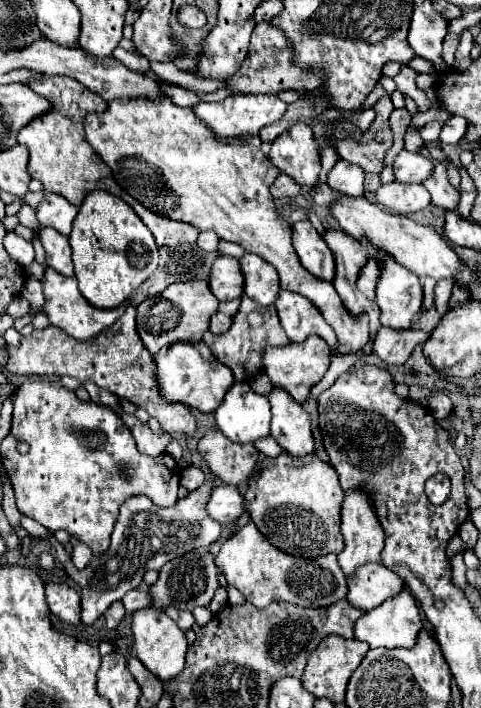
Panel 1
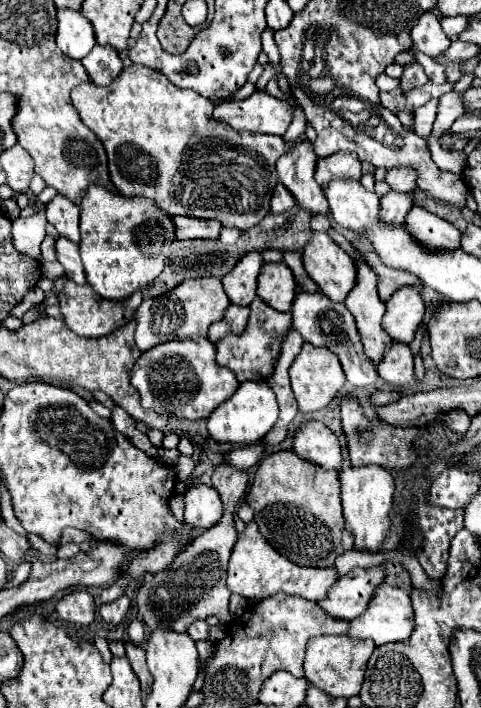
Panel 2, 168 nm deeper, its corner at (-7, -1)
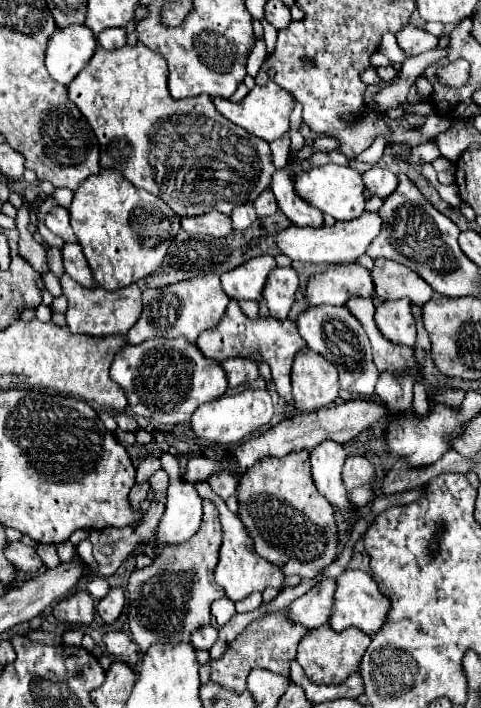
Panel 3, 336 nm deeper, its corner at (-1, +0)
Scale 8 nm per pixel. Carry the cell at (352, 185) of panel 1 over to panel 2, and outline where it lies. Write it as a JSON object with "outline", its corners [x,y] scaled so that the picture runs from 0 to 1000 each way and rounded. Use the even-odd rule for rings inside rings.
{"outline":[[[699,215],[690,220],[665,223],[657,229],[657,257],[665,263],[678,263],[690,251],[740,251],[753,249],[753,232],[732,220],[732,215]]]}

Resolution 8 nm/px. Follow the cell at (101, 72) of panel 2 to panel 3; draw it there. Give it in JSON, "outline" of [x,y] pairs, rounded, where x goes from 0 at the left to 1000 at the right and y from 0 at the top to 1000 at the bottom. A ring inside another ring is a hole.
{"outline":[[[220,41],[204,49],[204,64],[220,72],[249,69],[262,64],[262,44],[258,41]]]}

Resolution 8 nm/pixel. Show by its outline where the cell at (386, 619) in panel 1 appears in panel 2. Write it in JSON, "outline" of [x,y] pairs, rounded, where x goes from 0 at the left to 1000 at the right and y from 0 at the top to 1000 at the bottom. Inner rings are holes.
{"outline":[[[794,822],[782,831],[761,864],[740,870],[736,876],[728,876],[723,898],[728,901],[773,901],[782,907],[782,912],[794,912],[807,907],[844,904],[857,890],[861,890],[861,862],[857,862],[848,836],[832,833],[832,831],[815,831],[802,822]]]}

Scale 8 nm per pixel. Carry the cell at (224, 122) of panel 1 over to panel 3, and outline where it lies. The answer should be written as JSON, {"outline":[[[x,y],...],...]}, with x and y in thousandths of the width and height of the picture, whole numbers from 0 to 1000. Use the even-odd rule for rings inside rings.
{"outline":[[[549,120],[549,123],[528,123],[499,145],[482,145],[474,140],[462,137],[445,137],[445,148],[449,154],[478,168],[482,174],[499,177],[503,182],[511,182],[516,188],[565,202],[570,196],[578,196],[586,188],[599,185],[599,171],[603,171],[603,157],[611,154],[611,143],[607,134],[599,129],[590,129],[578,120]]]}

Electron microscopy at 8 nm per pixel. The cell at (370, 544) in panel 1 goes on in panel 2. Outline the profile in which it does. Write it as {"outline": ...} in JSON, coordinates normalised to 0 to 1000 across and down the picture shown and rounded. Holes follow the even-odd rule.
{"outline":[[[782,655],[761,658],[719,658],[707,664],[707,689],[711,689],[711,715],[719,746],[736,754],[740,777],[786,777],[798,766],[811,746],[811,715],[819,698],[819,675],[802,661]]]}

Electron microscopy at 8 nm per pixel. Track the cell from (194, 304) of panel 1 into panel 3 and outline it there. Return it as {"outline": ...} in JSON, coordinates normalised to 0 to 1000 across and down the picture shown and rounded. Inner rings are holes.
{"outline":[[[424,388],[424,391],[374,397],[374,400],[341,405],[341,408],[308,408],[295,414],[299,436],[295,436],[291,451],[266,468],[266,482],[274,487],[287,487],[287,484],[295,484],[304,479],[320,479],[320,476],[362,479],[362,476],[383,473],[403,484],[420,468],[453,459],[457,448],[470,439],[474,425],[478,425],[474,417],[462,411],[462,405],[453,400],[453,388]]]}

